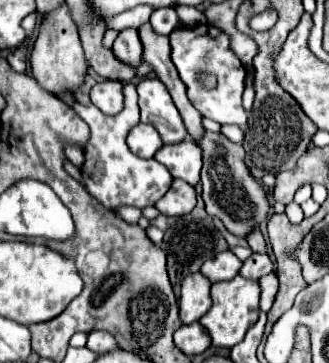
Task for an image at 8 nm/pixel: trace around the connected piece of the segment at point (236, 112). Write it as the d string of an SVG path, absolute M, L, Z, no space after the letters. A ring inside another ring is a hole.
M180 23L170 33L170 47L172 47L172 61L180 73L182 83L188 89L188 99L200 111L200 115L208 117L212 121L218 121L220 125L238 125L240 129L246 129L248 115L242 107L242 91L244 91L246 71L244 71L240 59L230 49L230 37L212 25ZM200 69L206 69L218 77L218 85L214 89L202 89L198 85L196 73Z

